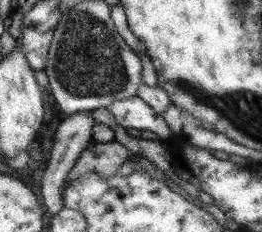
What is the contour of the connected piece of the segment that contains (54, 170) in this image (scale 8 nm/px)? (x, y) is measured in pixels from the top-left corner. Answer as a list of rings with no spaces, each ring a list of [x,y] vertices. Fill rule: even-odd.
[[[75,113],[74,115],[68,115],[64,120],[58,125],[54,137],[54,144],[51,148],[51,156],[49,160],[46,161],[46,168],[42,172],[42,176],[38,176],[39,183],[41,184],[40,201],[44,208],[50,212],[50,214],[58,214],[65,206],[62,200],[62,190],[64,190],[64,184],[67,182],[68,176],[72,168],[76,165],[78,158],[80,158],[81,152],[89,147],[92,127],[96,125],[95,120],[88,113]]]

